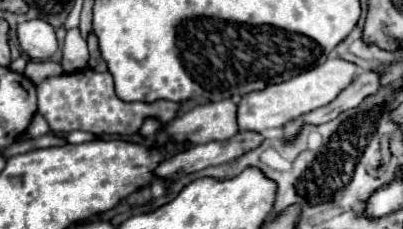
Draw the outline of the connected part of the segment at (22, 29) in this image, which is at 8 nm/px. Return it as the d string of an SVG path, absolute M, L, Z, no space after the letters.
M32 19L32 21L20 23L18 41L20 41L24 53L28 53L32 59L40 59L40 61L50 59L58 49L56 29L48 21L42 21L42 19Z

